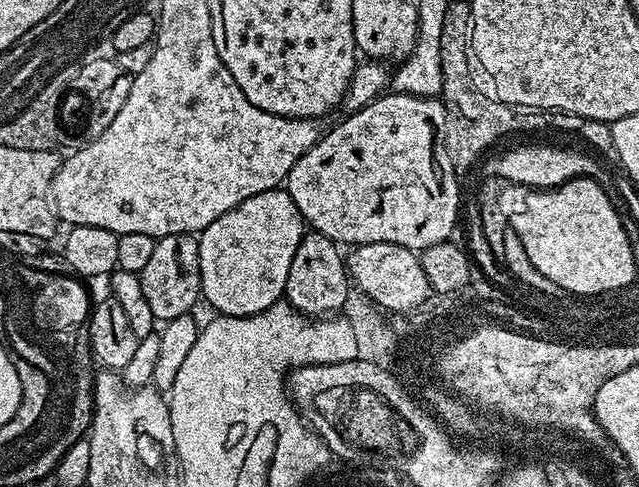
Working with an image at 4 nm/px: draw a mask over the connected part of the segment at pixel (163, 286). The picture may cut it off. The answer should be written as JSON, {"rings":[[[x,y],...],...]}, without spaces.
{"rings":[[[169,235],[157,240],[152,258],[140,272],[144,285],[144,298],[152,309],[155,320],[169,321],[181,315],[191,314],[193,302],[202,294],[200,277],[200,249],[194,235]]]}

